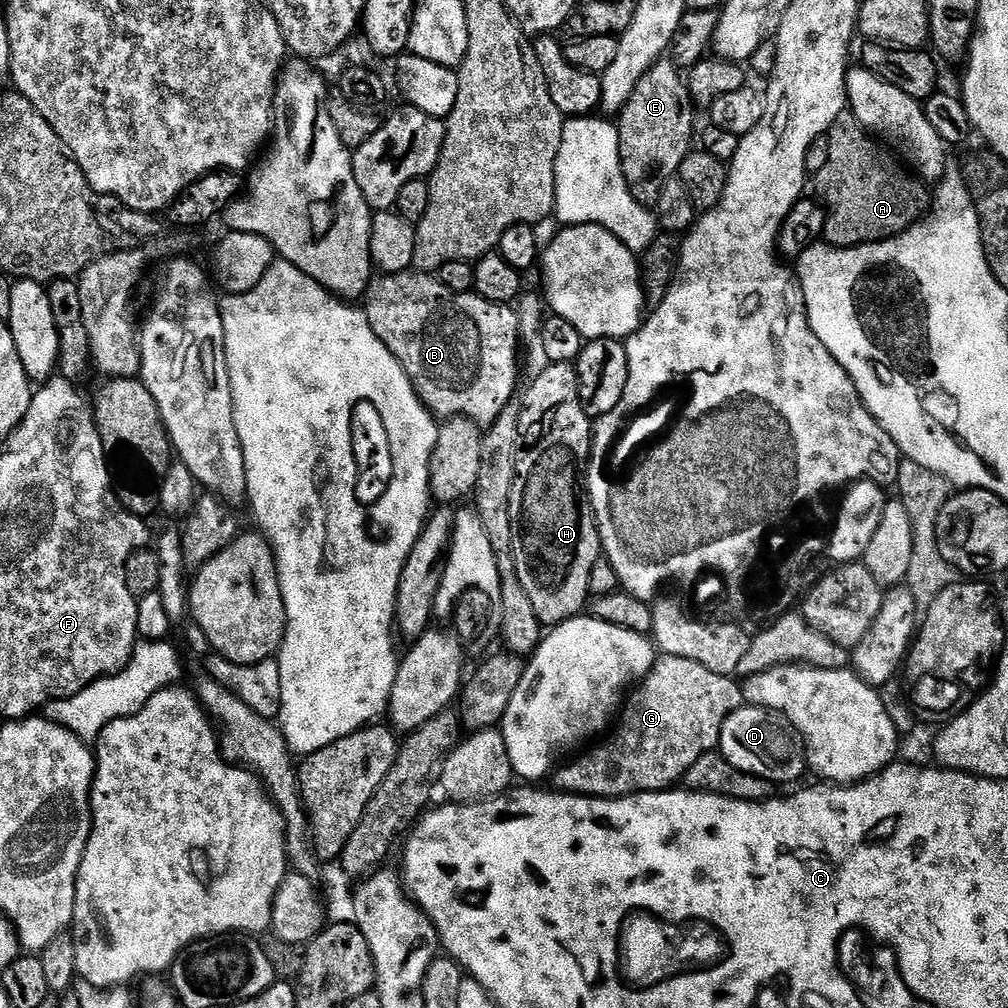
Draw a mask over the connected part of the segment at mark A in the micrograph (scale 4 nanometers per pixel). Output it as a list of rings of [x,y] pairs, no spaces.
[[[845,110],[826,133],[828,139],[829,157],[826,164],[814,173],[816,188],[820,191],[826,205],[826,219],[823,228],[823,239],[834,248],[857,248],[859,244],[877,244],[880,240],[888,240],[891,236],[899,236],[906,228],[921,219],[920,204],[912,193],[906,177],[900,173],[900,168],[884,156],[884,152],[875,144],[873,137],[866,132],[852,116],[851,111]]]

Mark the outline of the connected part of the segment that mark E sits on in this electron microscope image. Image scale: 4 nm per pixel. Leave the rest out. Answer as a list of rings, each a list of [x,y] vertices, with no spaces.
[[[670,60],[657,61],[636,83],[616,124],[620,139],[620,165],[628,187],[636,184],[636,192],[644,192],[644,196],[648,196],[648,192],[662,192],[664,183],[679,173],[684,157],[690,151],[688,139],[692,132],[682,128],[682,108],[689,100],[687,83]]]

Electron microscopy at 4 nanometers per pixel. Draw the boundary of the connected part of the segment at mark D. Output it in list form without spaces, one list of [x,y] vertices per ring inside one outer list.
[[[735,708],[721,722],[718,729],[719,740],[718,752],[727,764],[740,772],[768,780],[774,786],[792,784],[795,780],[802,779],[804,772],[806,773],[806,756],[797,737],[767,708]]]

